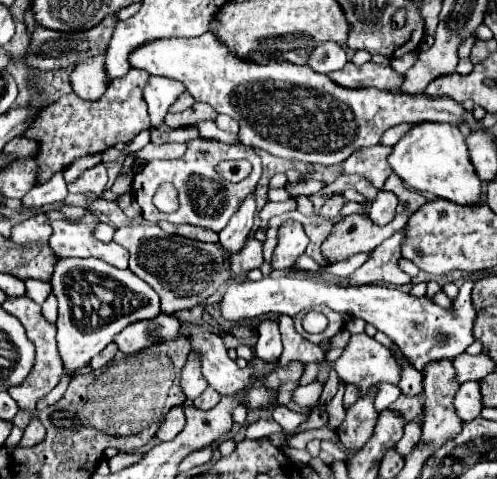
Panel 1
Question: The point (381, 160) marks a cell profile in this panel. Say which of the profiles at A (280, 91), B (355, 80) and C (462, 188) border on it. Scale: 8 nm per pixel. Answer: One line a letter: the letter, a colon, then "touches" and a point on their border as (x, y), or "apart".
A: touches (358, 149)
B: apart
C: touches (389, 162)

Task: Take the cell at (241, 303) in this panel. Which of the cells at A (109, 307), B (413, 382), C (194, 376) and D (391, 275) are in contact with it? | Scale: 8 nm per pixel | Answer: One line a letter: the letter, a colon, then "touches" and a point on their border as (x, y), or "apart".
A: apart
B: touches (414, 367)
C: apart
D: touches (364, 284)

